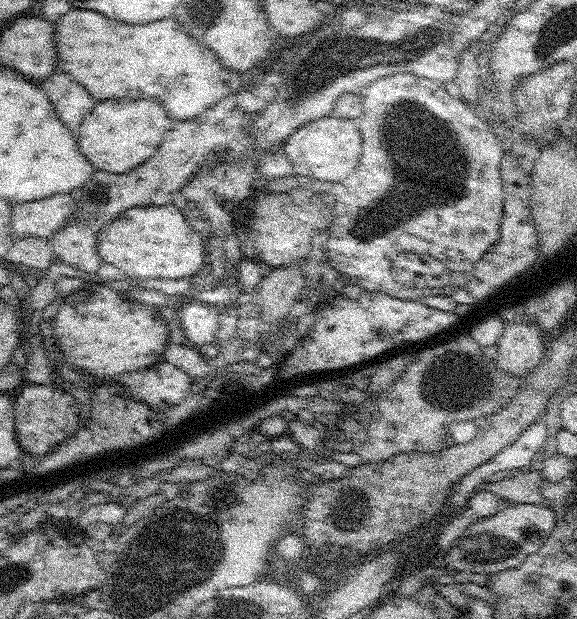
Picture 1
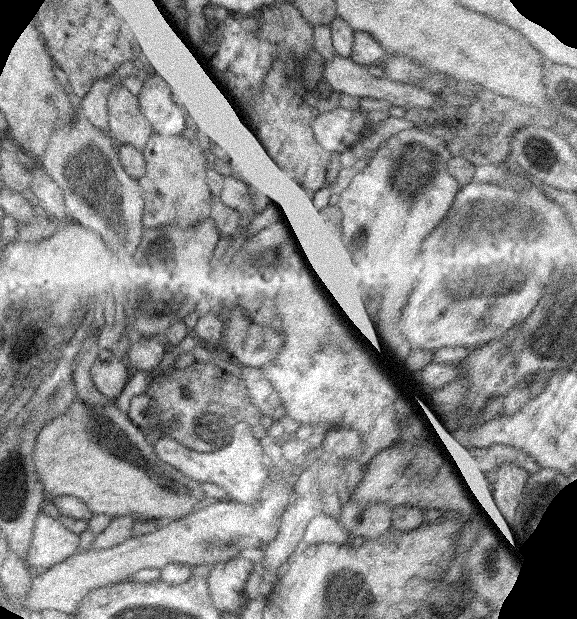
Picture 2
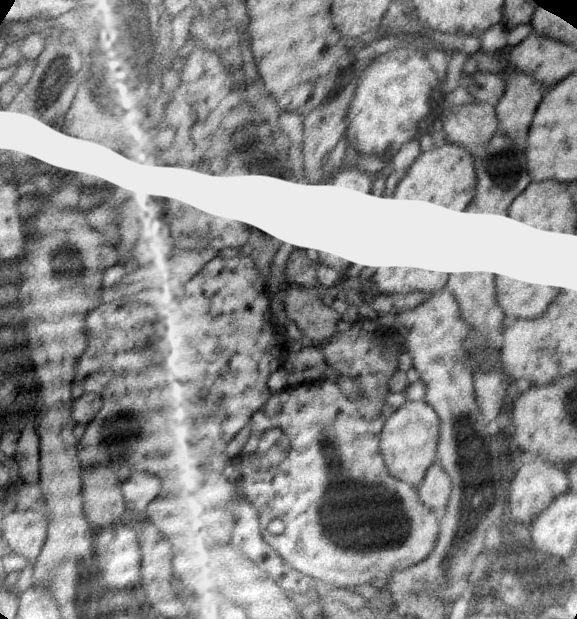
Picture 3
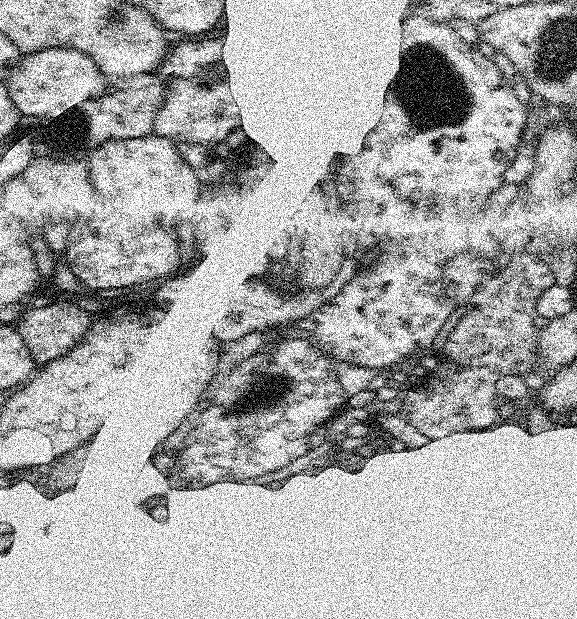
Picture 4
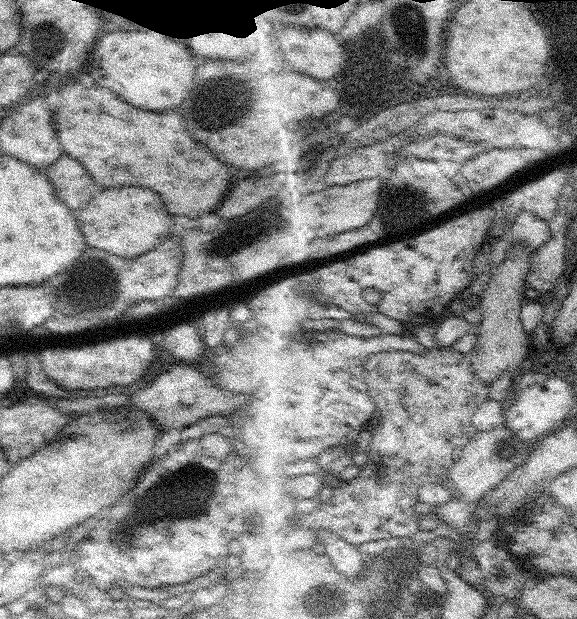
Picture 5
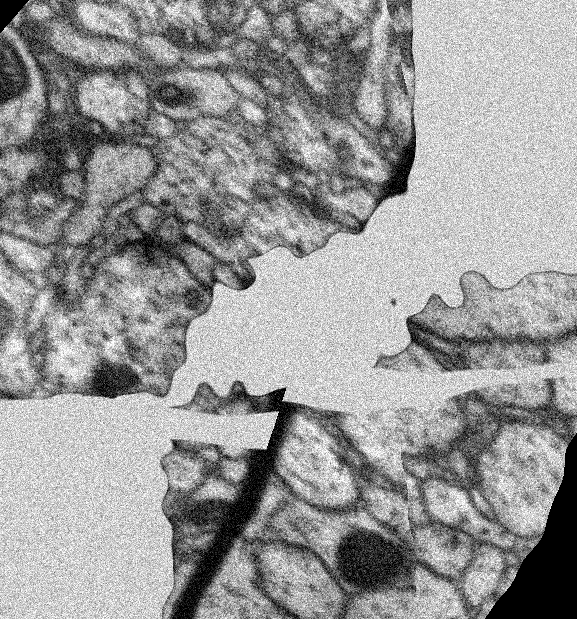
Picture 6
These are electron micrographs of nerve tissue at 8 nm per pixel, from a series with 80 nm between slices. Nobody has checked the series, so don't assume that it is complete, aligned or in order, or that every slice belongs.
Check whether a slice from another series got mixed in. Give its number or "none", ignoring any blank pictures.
2

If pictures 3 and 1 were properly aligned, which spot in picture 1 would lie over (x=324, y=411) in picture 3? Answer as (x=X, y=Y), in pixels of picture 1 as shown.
(x=353, y=240)

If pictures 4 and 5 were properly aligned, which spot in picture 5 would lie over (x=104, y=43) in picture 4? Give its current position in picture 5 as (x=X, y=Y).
(x=177, y=178)

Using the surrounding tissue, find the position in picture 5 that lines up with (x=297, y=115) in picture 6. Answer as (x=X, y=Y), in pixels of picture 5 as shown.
(x=397, y=517)

